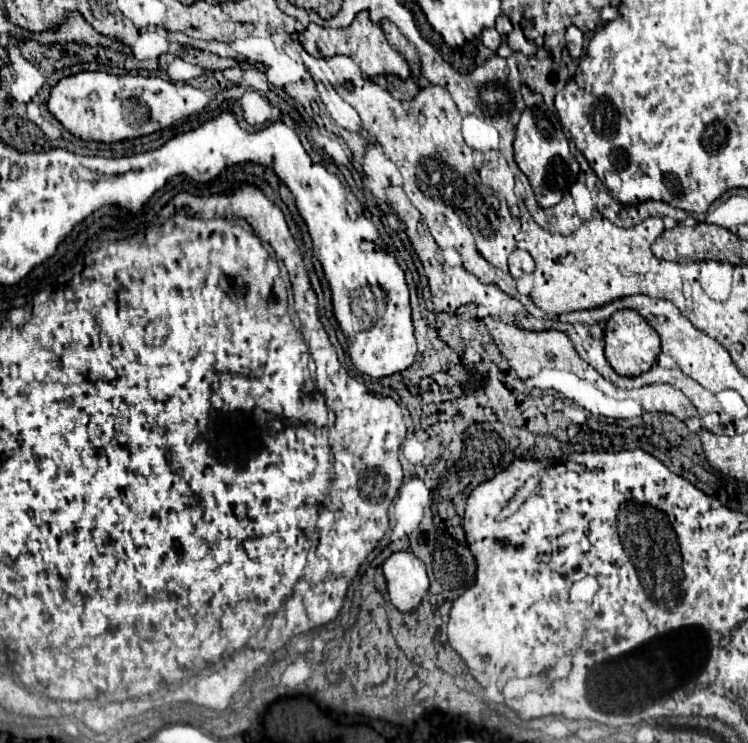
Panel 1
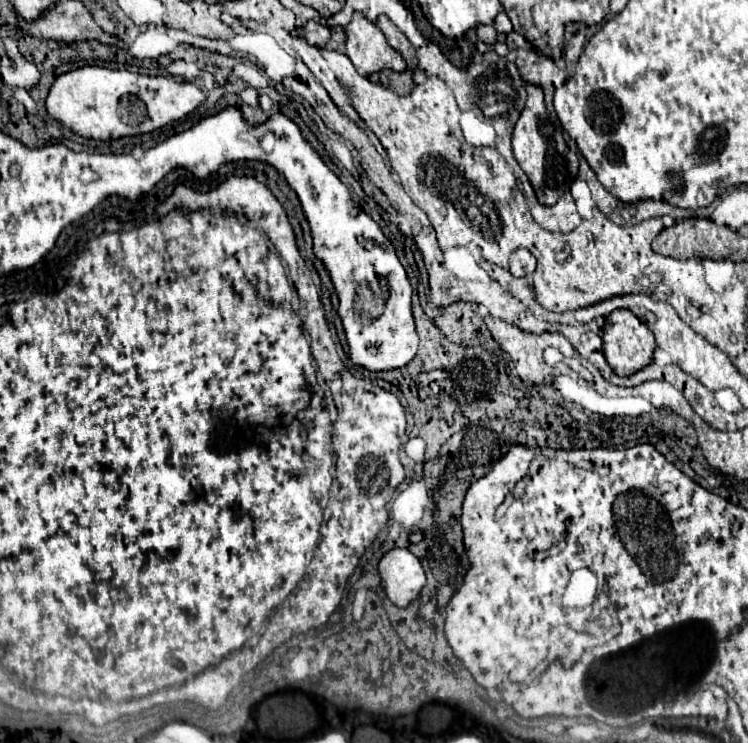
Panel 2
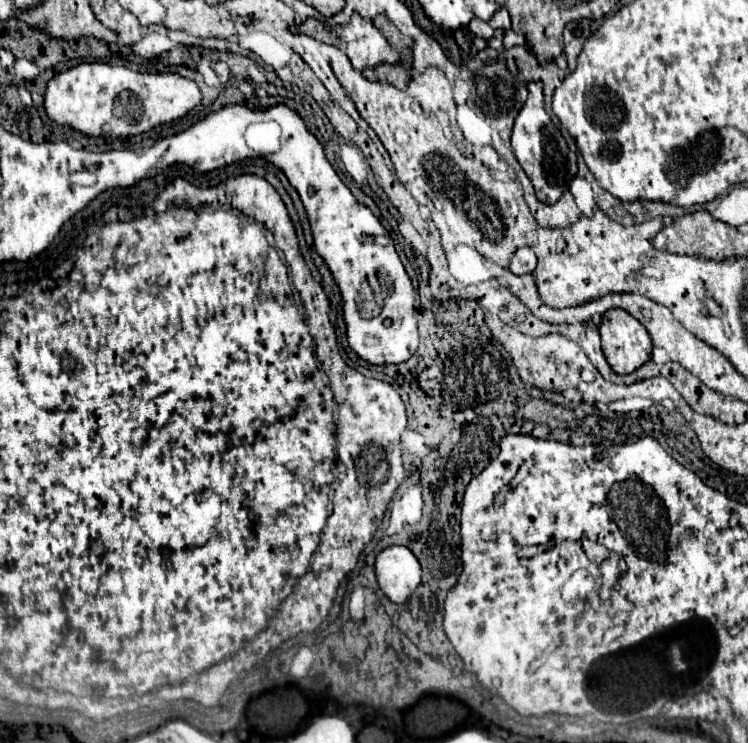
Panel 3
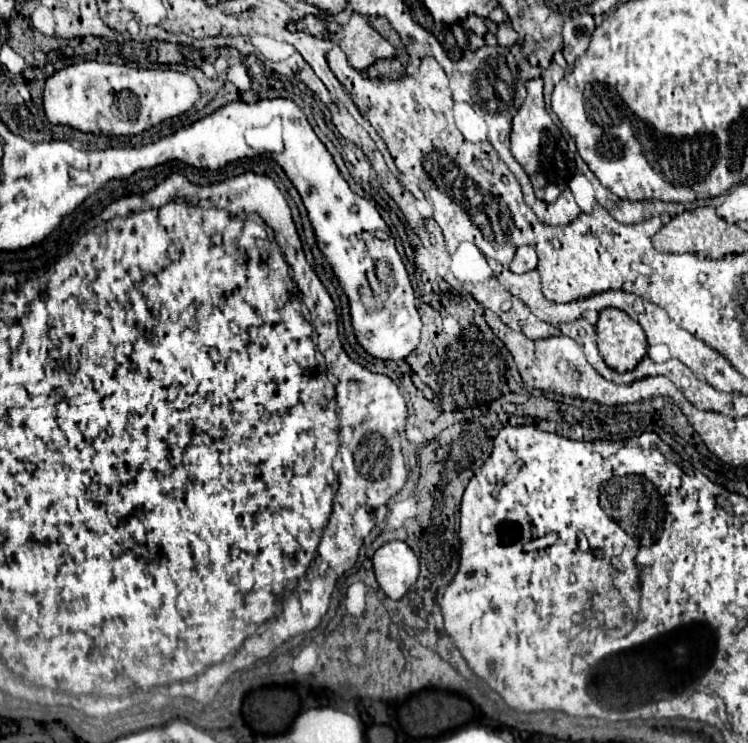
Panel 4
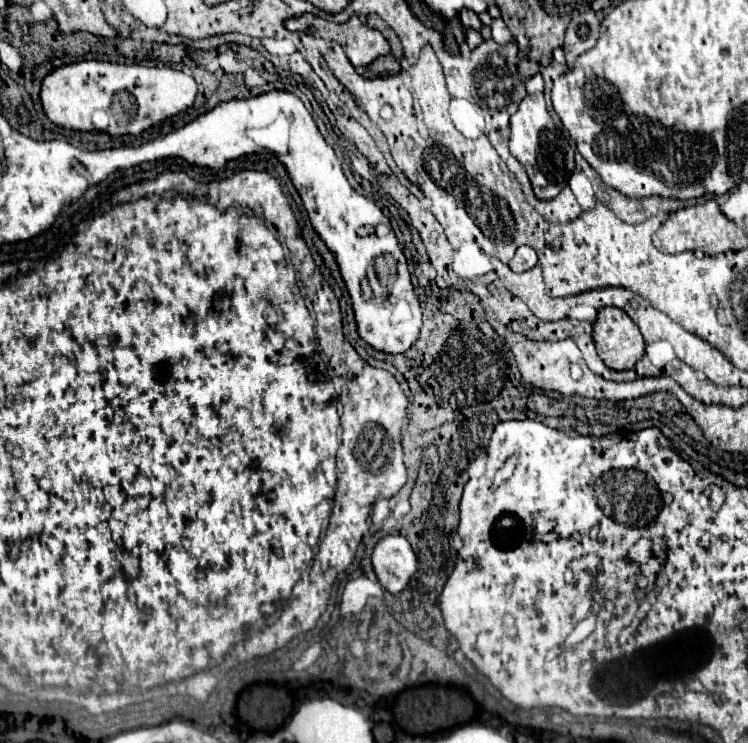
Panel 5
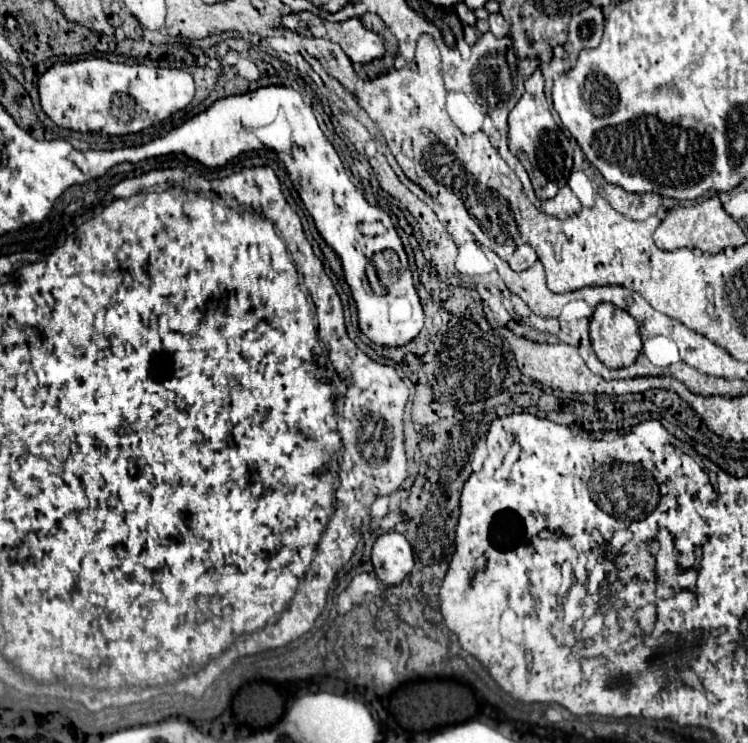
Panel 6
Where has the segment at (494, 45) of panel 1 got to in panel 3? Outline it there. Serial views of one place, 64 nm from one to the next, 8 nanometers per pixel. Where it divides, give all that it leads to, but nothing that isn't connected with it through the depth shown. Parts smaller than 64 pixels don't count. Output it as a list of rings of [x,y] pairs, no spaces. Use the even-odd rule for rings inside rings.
[[[474,18],[474,20],[468,24],[468,28],[470,28],[476,36],[480,36],[480,38],[484,38],[484,40],[490,40],[490,38],[494,36],[494,30],[490,28],[490,24],[484,22],[484,20],[478,20],[478,18]]]

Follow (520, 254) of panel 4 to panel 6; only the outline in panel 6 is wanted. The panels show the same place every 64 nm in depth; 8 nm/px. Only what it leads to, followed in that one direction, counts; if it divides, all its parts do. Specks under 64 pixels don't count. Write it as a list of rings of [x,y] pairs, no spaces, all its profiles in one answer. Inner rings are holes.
[[[522,244],[522,246],[516,248],[516,252],[514,252],[514,256],[508,260],[508,264],[510,264],[510,268],[512,268],[514,272],[522,272],[522,270],[528,270],[536,260],[538,260],[538,258],[536,258],[534,248],[528,246],[528,244]]]

